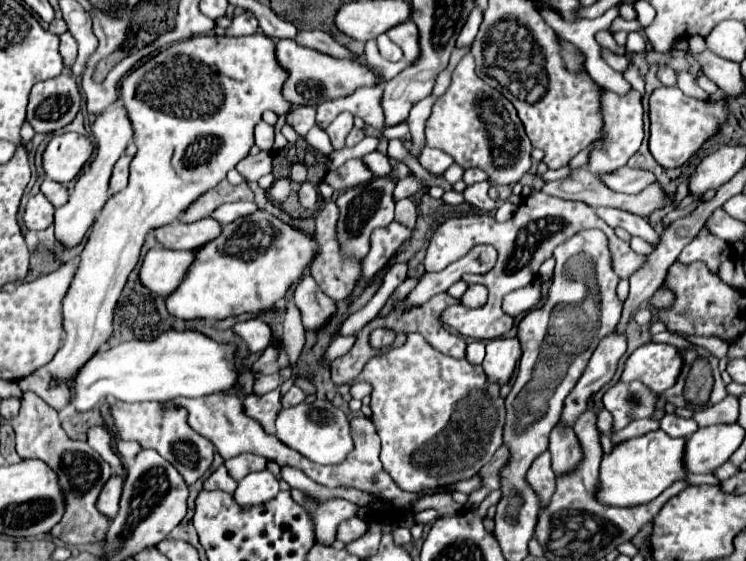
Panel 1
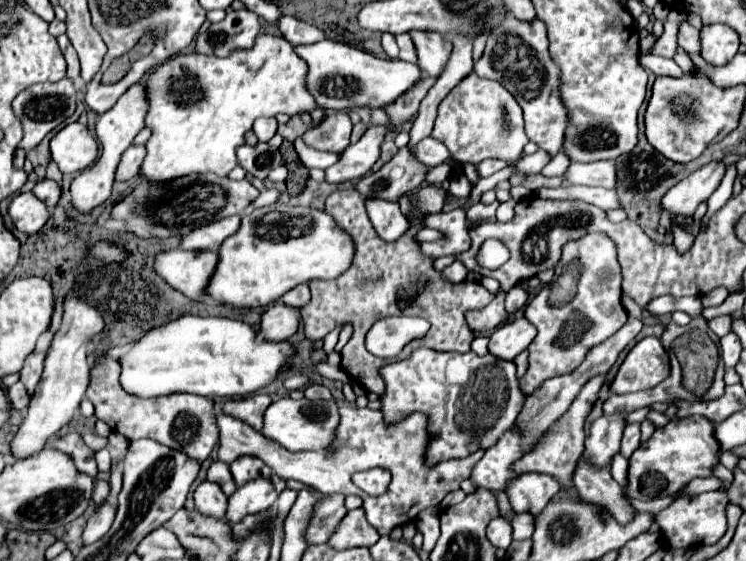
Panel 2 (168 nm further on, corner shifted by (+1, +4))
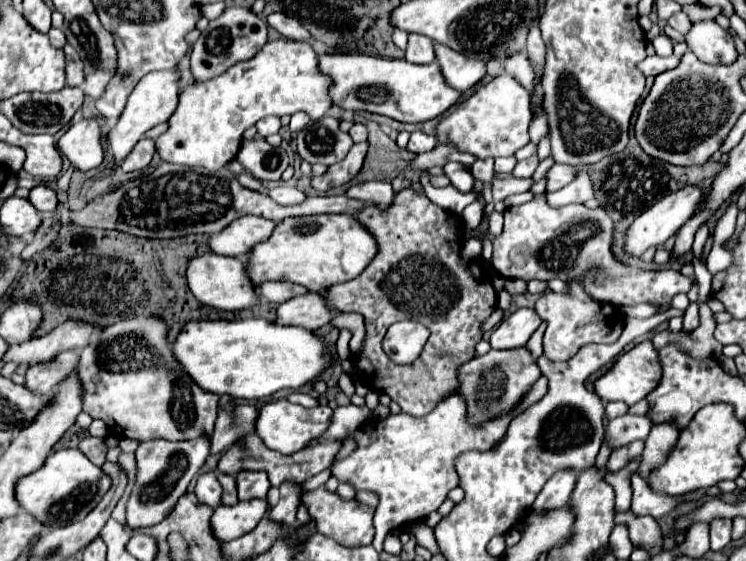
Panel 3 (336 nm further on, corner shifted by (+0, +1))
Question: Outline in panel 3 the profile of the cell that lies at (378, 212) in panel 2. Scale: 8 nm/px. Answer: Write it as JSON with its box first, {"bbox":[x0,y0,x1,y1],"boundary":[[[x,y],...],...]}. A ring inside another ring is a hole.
{"bbox":[347,182,395,210],"boundary":[[[361,182],[351,186],[347,190],[347,196],[361,202],[371,202],[379,210],[387,210],[387,206],[391,206],[395,198],[395,192],[389,182]]]}

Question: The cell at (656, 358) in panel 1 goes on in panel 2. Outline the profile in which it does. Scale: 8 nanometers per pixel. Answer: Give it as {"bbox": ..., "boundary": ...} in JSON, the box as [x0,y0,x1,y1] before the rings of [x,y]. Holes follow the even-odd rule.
{"bbox":[610,337,670,393],"boundary":[[[644,337],[626,355],[614,381],[610,383],[610,393],[634,393],[650,389],[662,383],[668,375],[670,361],[660,339]]]}

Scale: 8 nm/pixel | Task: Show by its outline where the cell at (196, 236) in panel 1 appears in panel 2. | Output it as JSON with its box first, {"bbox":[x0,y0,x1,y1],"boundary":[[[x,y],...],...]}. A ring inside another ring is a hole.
{"bbox":[180,215,240,251],"boundary":[[[232,215],[218,223],[198,227],[198,231],[190,231],[190,235],[182,237],[180,247],[190,251],[218,251],[222,241],[228,235],[234,235],[238,229],[240,229],[240,215]]]}

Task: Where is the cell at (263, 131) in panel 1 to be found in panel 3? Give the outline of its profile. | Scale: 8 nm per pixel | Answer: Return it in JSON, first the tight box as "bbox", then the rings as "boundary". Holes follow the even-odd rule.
{"bbox":[255,116,281,138],"boundary":[[[269,116],[269,118],[259,120],[255,126],[257,126],[257,132],[259,132],[263,138],[267,138],[267,136],[271,136],[271,134],[277,134],[277,132],[279,132],[281,122],[279,122],[279,118],[277,118],[277,116]]]}

